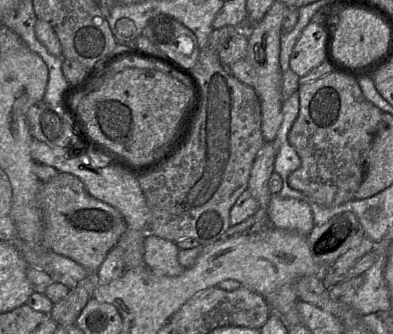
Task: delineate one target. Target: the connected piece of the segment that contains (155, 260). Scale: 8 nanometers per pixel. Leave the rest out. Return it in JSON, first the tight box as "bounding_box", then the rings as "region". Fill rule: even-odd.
{"bounding_box":[144,234,185,276],"region":[[[146,234],[144,240],[144,262],[154,272],[166,276],[178,276],[185,268],[178,262],[179,248],[176,243]]]}

